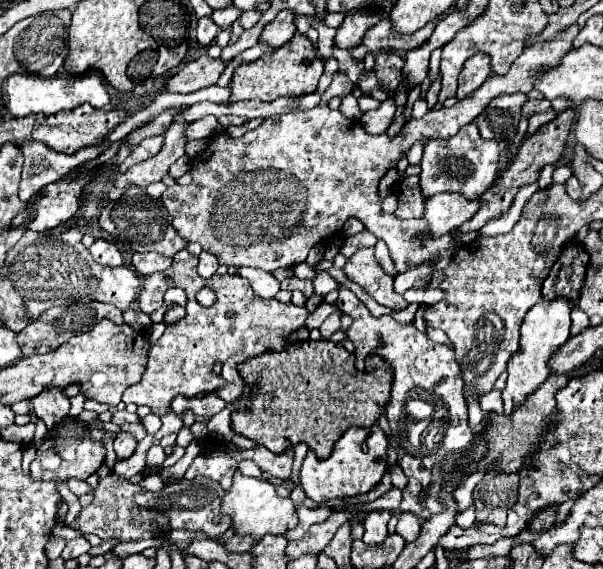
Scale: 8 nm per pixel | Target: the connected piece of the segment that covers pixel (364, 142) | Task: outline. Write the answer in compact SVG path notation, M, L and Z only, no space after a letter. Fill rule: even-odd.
M571 25L563 35L559 35L557 39L551 39L549 43L535 43L533 47L529 47L529 49L525 49L515 61L513 61L513 67L509 69L509 73L505 73L505 75L491 75L477 91L473 91L473 95L469 95L469 99L461 99L461 101L457 101L453 107L441 107L441 109L433 109L433 111L427 111L427 115L423 117L423 119L411 119L405 127L403 127L403 133L405 133L405 139L401 139L401 135L399 137L395 137L393 141L387 137L387 133L383 133L383 135L377 135L377 137L373 137L373 135L365 135L365 131L363 131L363 127L357 123L357 121L353 121L353 119L347 119L347 117L343 117L341 115L341 111L333 111L333 109L329 109L327 107L327 103L325 101L321 101L317 107L313 107L313 109L309 109L309 111L303 111L303 113L285 113L285 115L277 115L277 117L267 117L267 119L263 119L263 123L259 125L259 127L255 127L255 131L247 131L245 135L241 135L241 137L237 137L237 139L229 139L229 137L225 137L225 135L215 135L215 137L211 137L209 139L209 145L207 145L207 149L193 161L193 165L191 165L191 173L193 173L193 183L191 185L187 185L187 187L181 187L181 185L175 185L175 187L169 187L163 195L161 195L161 201L163 201L163 205L165 205L165 209L169 211L169 215L173 217L173 227L175 227L175 231L177 231L177 235L181 235L185 241L197 241L205 251L209 251L209 253L213 253L213 255L217 255L217 259L219 259L219 263L221 265L227 265L227 267L235 267L235 269L239 269L239 267L259 267L259 269L265 269L265 271L275 271L277 267L291 267L291 265L299 265L299 263L303 263L305 259L307 259L307 253L309 253L309 249L315 245L315 243L325 243L325 241L329 241L335 233L339 233L341 231L341 227L345 225L345 221L347 219L351 219L351 217L359 217L361 219L361 223L365 223L365 227L367 227L367 231L371 231L377 239L381 239L381 241L385 241L387 243L387 247L389 247L389 253L391 253L391 259L395 261L395 267L397 267L397 271L399 273L403 273L403 271L407 271L407 269L411 269L411 267L415 267L415 265L419 265L419 263L423 263L423 261L431 261L433 257L435 259L441 259L443 255L447 255L457 243L455 243L455 239L447 233L447 235L443 235L443 237L439 237L439 239L429 239L429 237L425 237L425 235L421 235L421 231L425 229L425 223L421 221L421 219L407 219L407 221L403 221L403 219L397 219L395 215L389 215L389 213L383 213L383 209L381 209L381 197L379 197L379 191L377 191L377 183L379 183L379 179L385 175L385 171L389 169L389 167L393 167L397 161L399 161L399 157L403 155L403 153L407 153L407 149L417 141L417 139L435 139L435 137L451 137L451 135L455 135L463 125L467 125L467 123L473 123L475 121L475 117L485 109L485 105L493 99L493 97L497 97L497 95L501 95L501 93L517 93L517 91L521 91L521 93L529 93L531 89L533 89L533 71L543 71L545 67L553 67L553 65L557 65L559 63L559 59L561 59L561 55L565 55L571 47L573 47L573 39L575 39L575 35L579 33L579 27L577 25Z

